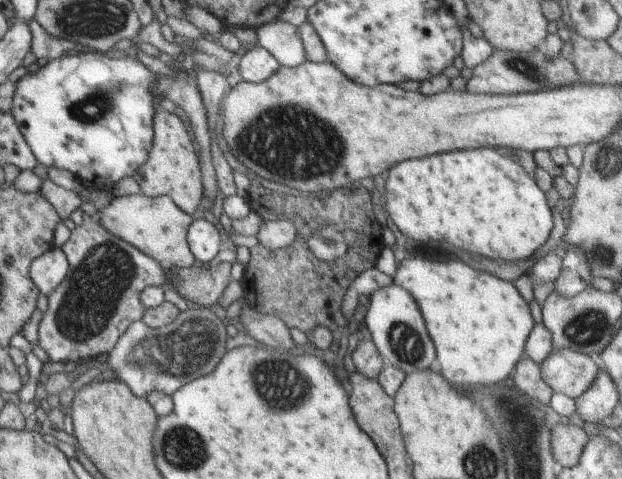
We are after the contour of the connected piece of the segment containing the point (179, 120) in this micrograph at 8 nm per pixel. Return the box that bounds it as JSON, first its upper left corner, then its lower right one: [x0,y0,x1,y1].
[134,108,204,216]

